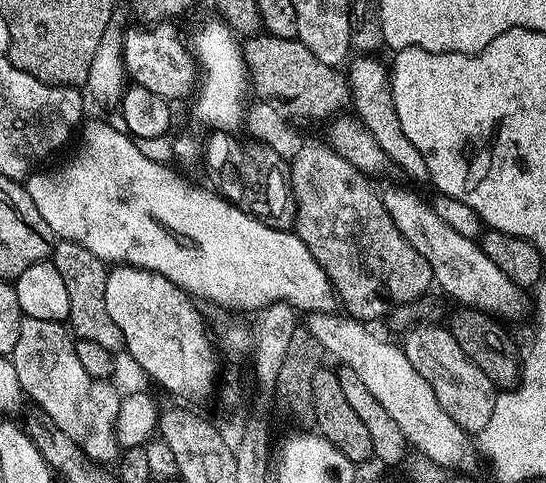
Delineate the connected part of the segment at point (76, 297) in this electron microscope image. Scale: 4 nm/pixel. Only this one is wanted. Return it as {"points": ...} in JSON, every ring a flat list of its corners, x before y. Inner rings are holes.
{"points":[[60,240,53,247,50,259,54,266,58,266,58,274,62,274,62,279,66,281,66,290,70,293,67,323,71,331,81,340,98,342,98,346,106,346,106,350,113,354,119,353,124,348,124,335,106,310,106,278,110,271,109,265,90,254,86,246,69,240]]}

